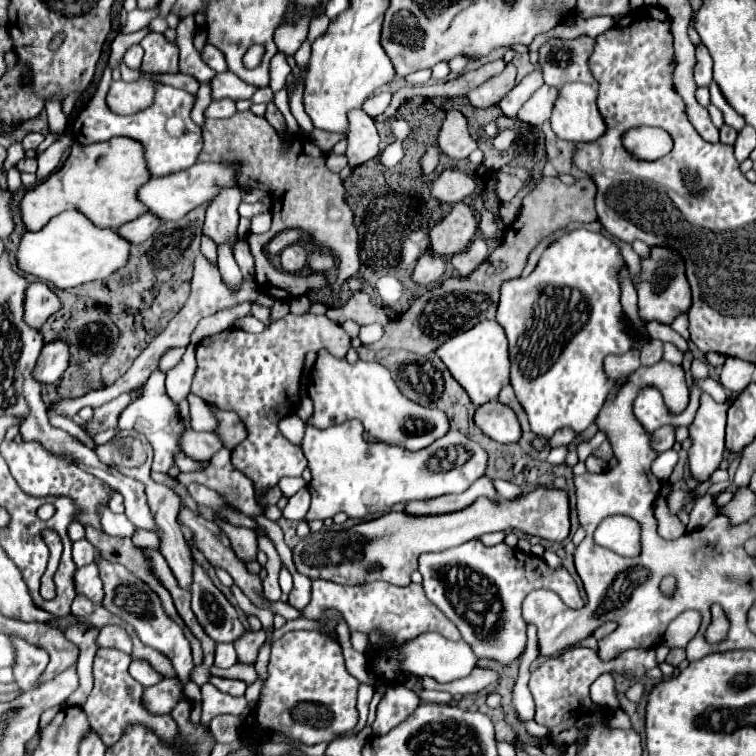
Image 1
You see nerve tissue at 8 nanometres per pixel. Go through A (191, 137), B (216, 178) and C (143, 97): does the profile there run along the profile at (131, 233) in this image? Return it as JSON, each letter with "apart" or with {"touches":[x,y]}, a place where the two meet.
{"A":"apart","B":{"touches":[155,215]},"C":"apart"}

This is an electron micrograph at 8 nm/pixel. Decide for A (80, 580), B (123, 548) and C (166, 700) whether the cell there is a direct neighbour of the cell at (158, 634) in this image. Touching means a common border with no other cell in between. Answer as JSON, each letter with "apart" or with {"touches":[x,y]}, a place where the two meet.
{"A":{"touches":[101,581]},"B":{"touches":[160,602]},"C":{"touches":[178,679]}}

